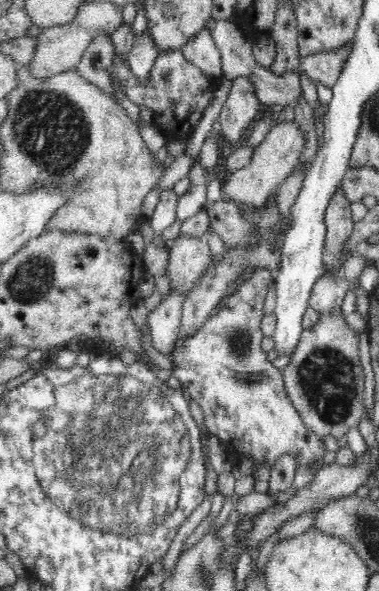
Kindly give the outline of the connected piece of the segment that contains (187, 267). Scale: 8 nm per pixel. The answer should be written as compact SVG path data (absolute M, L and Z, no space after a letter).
M185 235L169 245L168 277L172 290L182 290L185 296L204 272L210 257L210 246L205 237Z

